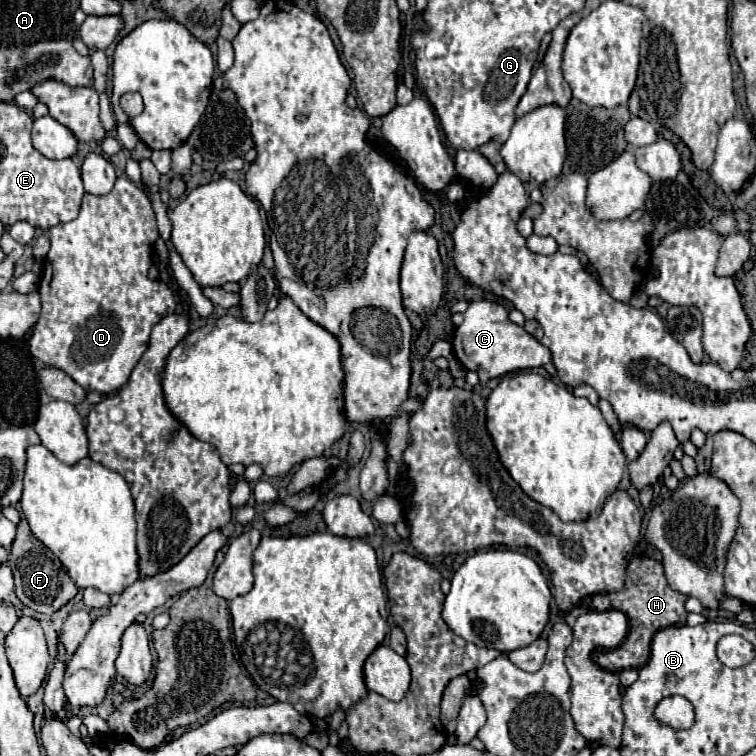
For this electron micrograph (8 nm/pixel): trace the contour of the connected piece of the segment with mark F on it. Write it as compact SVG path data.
M26 518L20 520L18 524L18 534L16 540L10 548L10 566L14 570L14 582L16 582L16 596L20 598L22 604L26 604L28 608L42 612L46 616L50 616L52 612L60 610L70 598L76 596L78 588L72 582L72 578L66 574L66 570L62 568L62 564L52 556L52 552L48 552L44 548L44 544L30 532L30 526L26 522Z

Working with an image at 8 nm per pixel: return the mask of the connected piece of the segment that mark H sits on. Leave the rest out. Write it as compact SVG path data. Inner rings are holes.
M634 556L626 570L626 584L622 590L612 594L596 594L592 598L592 606L596 610L622 610L630 620L630 634L616 650L600 650L594 652L594 662L610 672L620 672L624 668L642 668L650 656L650 644L654 634L660 628L686 624L688 612L684 610L686 596L672 590L666 582L662 564L648 556Z

